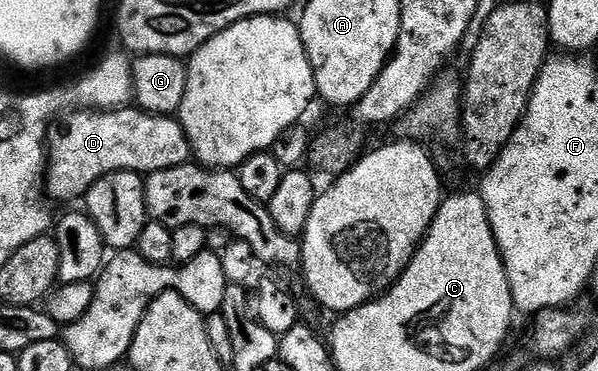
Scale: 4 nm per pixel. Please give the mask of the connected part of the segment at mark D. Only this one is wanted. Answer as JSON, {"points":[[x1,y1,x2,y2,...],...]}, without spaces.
{"points":[[82,107,79,110,79,113,68,114,58,129,51,128,48,133,48,168,44,182,47,191,58,201,81,198,106,173,125,171,149,175,191,160,190,140,173,116,143,113,137,107,105,111]]}

